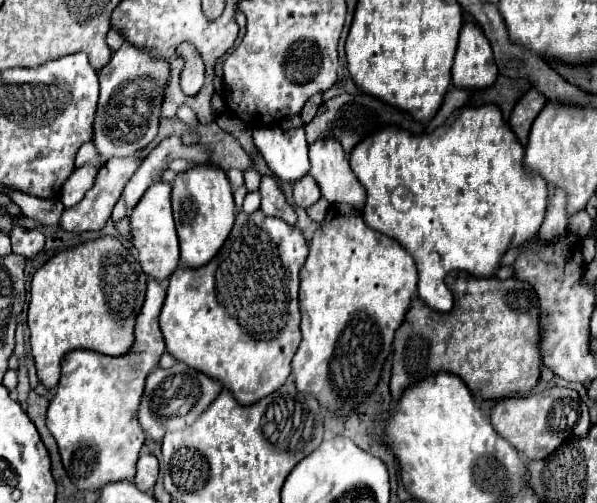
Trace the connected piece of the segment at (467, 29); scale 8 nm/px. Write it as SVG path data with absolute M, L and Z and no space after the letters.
M467 22L459 34L459 46L453 62L453 86L465 90L489 88L497 80L497 66L491 44L479 26Z

